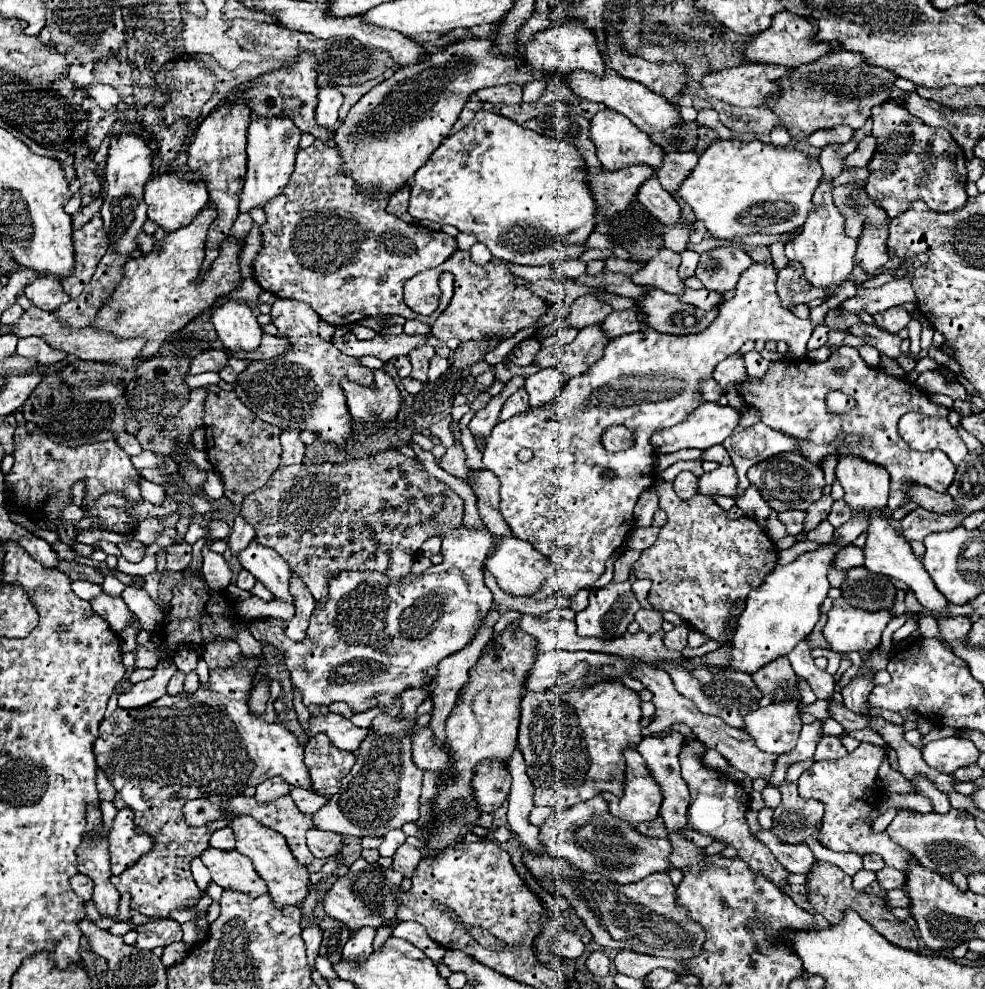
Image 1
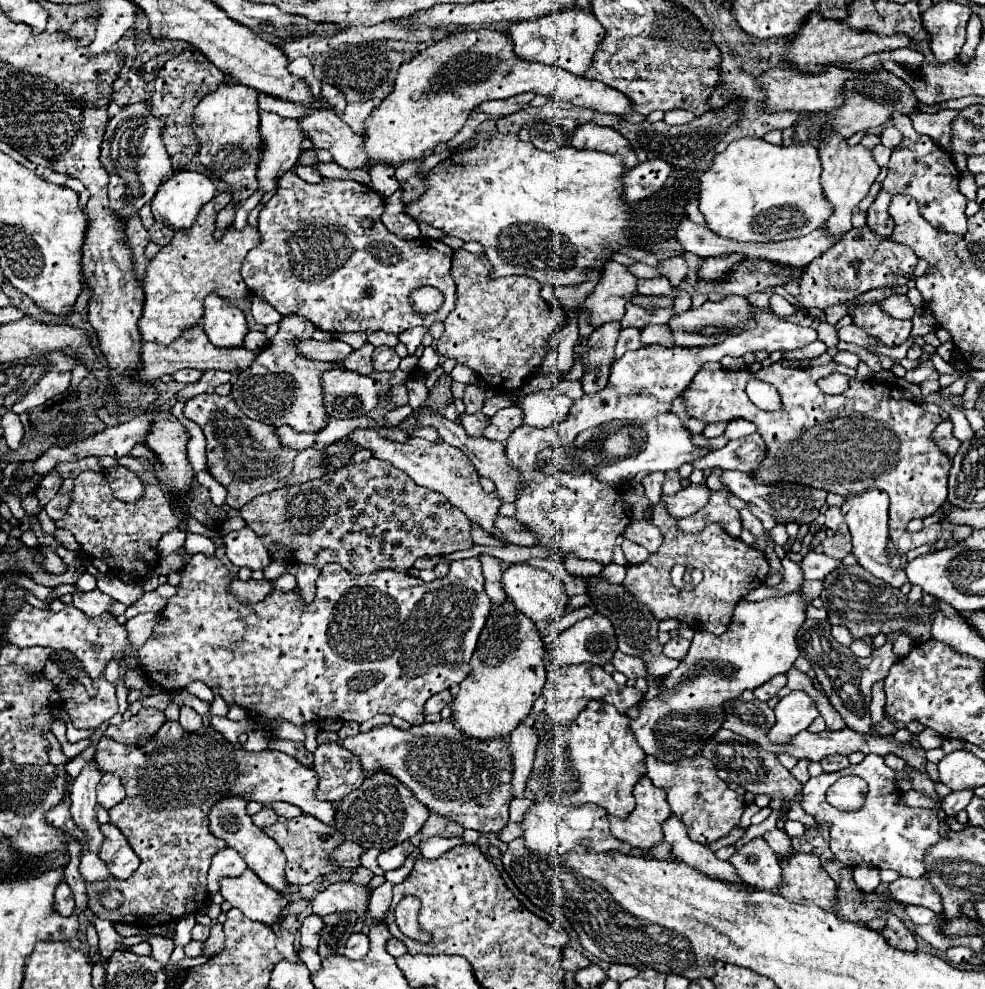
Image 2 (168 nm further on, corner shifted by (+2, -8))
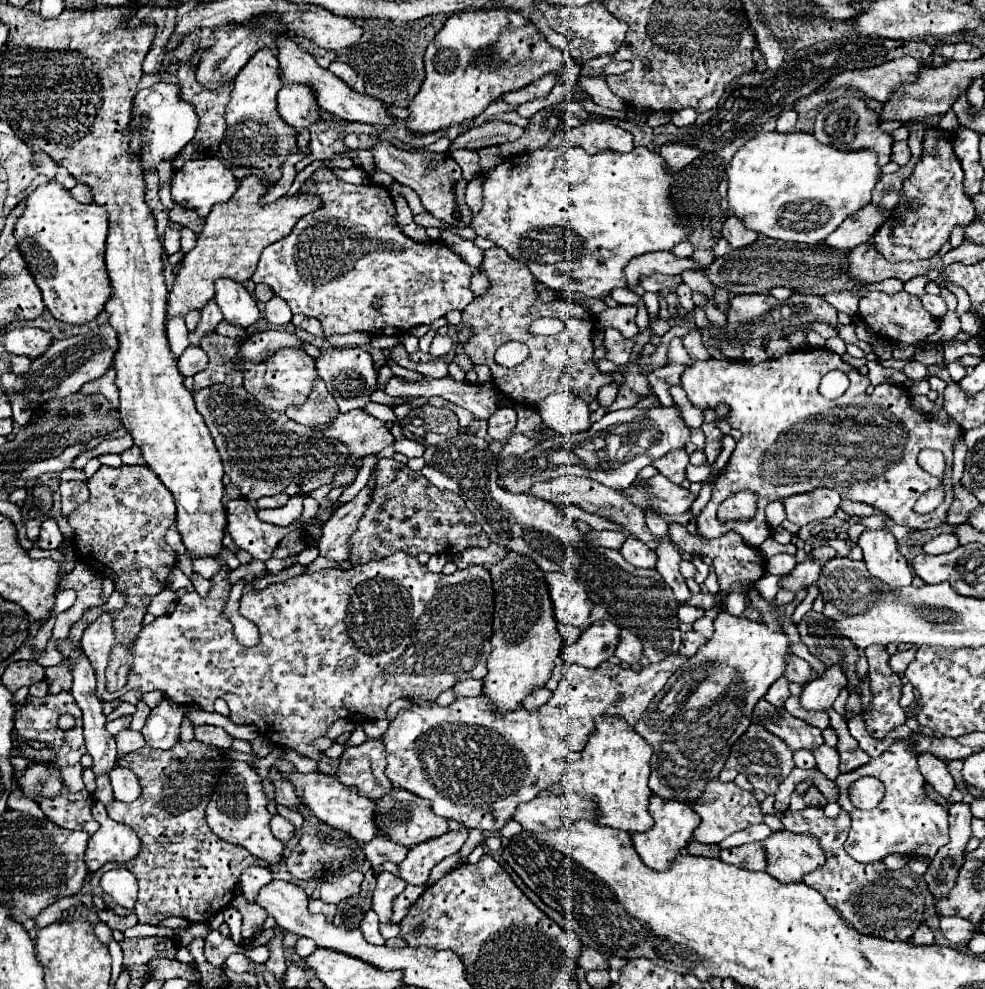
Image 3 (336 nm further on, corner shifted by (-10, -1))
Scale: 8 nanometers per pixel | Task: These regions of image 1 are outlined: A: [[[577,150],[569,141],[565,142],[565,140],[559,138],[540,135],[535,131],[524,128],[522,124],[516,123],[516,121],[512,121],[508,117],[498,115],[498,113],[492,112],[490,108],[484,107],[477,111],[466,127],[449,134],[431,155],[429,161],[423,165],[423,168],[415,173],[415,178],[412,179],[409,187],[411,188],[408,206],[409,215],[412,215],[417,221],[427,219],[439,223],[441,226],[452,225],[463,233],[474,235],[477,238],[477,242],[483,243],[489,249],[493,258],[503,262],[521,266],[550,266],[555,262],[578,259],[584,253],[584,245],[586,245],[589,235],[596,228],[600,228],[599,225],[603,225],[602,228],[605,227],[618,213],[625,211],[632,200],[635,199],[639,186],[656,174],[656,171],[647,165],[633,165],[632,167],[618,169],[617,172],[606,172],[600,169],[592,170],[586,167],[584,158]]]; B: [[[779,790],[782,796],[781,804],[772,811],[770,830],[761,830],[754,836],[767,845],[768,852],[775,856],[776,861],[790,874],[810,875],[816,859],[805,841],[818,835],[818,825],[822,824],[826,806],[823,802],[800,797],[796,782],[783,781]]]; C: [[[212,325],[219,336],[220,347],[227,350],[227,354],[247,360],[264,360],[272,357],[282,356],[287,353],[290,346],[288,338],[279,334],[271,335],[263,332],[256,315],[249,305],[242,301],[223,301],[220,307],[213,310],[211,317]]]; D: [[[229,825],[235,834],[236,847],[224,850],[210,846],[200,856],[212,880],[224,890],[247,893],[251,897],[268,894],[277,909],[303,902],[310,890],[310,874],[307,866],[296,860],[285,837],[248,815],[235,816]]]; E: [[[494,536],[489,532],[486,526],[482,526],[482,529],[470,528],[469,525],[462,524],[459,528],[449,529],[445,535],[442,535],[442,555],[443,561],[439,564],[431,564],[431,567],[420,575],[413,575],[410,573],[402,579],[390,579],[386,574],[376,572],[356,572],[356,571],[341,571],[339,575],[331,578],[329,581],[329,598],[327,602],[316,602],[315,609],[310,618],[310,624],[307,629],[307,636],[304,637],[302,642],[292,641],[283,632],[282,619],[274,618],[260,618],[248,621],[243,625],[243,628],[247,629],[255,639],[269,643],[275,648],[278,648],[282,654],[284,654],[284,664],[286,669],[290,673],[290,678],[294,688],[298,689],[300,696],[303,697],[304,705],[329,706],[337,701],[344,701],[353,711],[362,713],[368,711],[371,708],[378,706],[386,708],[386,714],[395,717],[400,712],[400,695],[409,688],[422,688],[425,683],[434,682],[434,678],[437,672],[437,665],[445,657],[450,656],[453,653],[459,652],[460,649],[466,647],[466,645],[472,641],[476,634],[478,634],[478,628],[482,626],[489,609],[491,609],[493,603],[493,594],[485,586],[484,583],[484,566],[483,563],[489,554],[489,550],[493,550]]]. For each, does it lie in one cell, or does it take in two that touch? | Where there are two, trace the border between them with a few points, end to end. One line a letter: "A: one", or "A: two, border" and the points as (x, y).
A: two, border (586, 167), (584, 170), (585, 180), (590, 197), (595, 204), (593, 224), (596, 227)
B: two, border (770, 829), (781, 841), (804, 843)
C: two, border (264, 333), (260, 338), (258, 346), (250, 352), (227, 350)
D: two, border (234, 848), (248, 858), (252, 867), (266, 885), (268, 893)
E: one

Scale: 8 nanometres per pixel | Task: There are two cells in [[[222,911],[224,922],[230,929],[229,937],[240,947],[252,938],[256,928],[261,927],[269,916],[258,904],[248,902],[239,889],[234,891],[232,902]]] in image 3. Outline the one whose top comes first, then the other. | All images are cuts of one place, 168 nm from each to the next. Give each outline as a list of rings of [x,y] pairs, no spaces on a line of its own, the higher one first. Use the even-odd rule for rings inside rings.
[[[239,889],[234,891],[230,905],[237,908],[243,916],[242,937],[244,941],[249,941],[256,928],[261,927],[269,915],[262,911],[258,904],[248,902],[248,898],[245,898],[245,895],[241,894]]]
[[[228,905],[222,911],[224,914],[224,922],[230,929],[229,937],[235,942],[236,946],[244,946],[245,941],[242,937],[243,916],[241,916],[237,908],[231,905]]]

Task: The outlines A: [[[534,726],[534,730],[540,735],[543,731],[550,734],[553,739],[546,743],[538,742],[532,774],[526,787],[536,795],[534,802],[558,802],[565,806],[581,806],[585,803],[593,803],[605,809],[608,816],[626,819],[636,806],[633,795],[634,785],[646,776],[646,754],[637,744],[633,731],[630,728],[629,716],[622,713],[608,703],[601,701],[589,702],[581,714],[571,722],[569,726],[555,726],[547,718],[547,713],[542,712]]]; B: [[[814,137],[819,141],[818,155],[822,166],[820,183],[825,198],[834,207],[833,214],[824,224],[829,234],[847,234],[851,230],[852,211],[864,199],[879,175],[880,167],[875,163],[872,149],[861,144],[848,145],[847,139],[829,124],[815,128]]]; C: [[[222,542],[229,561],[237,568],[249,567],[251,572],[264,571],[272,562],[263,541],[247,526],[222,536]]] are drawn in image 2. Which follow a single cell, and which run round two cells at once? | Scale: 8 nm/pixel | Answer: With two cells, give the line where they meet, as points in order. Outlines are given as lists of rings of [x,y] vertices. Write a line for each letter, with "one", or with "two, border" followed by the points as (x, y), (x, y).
A: one
B: one
C: one

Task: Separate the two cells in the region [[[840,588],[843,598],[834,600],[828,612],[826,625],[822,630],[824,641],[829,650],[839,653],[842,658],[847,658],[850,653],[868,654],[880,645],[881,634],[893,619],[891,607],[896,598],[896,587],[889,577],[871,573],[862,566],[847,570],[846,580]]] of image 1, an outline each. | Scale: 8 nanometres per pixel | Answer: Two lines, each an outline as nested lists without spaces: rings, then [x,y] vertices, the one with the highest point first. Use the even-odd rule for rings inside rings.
[[[865,566],[847,570],[846,580],[840,588],[848,605],[871,612],[891,608],[896,598],[896,587],[891,579],[871,573]]]
[[[844,598],[833,601],[833,606],[828,612],[826,625],[822,630],[822,636],[828,649],[839,653],[842,658],[847,658],[850,653],[868,654],[872,650],[876,650],[881,643],[881,634],[887,623],[893,619],[891,608],[871,612],[871,610],[858,609],[852,605],[848,605]]]

